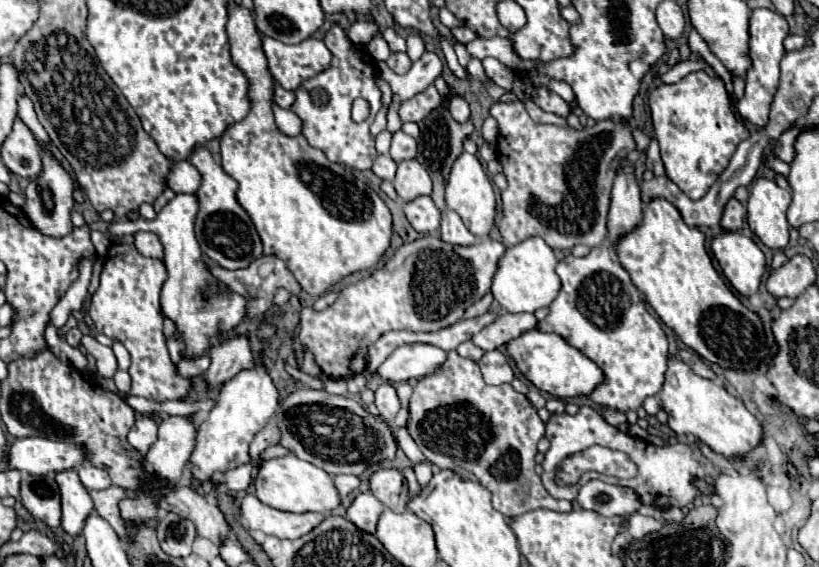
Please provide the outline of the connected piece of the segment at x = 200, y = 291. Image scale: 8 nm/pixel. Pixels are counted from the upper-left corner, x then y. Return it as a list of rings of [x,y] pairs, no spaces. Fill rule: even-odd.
[[[177,194],[171,202],[163,206],[163,210],[157,214],[155,220],[143,218],[139,218],[137,222],[119,220],[111,222],[107,230],[107,236],[111,240],[135,234],[139,230],[149,230],[159,236],[165,248],[163,262],[167,268],[167,280],[161,288],[161,308],[163,314],[169,316],[177,324],[177,330],[183,334],[187,344],[187,358],[207,354],[211,338],[215,338],[219,332],[229,332],[237,328],[239,322],[245,318],[245,298],[233,294],[227,286],[215,280],[201,258],[201,248],[193,230],[195,214],[197,214],[195,194]]]

